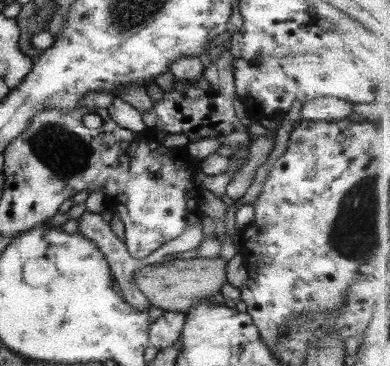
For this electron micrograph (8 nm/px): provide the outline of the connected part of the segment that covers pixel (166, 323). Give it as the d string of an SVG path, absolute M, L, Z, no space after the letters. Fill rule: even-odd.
M166 311L150 324L149 340L151 346L159 350L172 347L181 337L185 321L185 313Z

